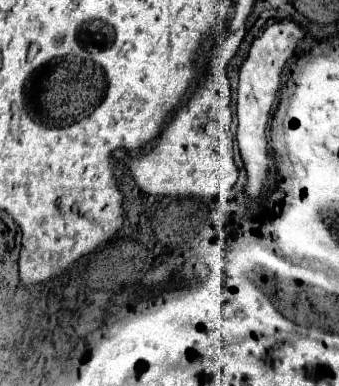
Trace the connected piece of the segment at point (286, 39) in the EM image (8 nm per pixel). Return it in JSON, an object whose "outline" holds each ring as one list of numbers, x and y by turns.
{"outline":[[291,20,277,22,269,26,259,38,253,40,247,58,239,68,237,86,237,144,241,158,247,168,247,198,259,198,263,192,263,180,267,178,269,158,267,158,267,130,273,104,277,104,277,92,281,82,281,68,293,56,297,42,303,40,303,30]]}

